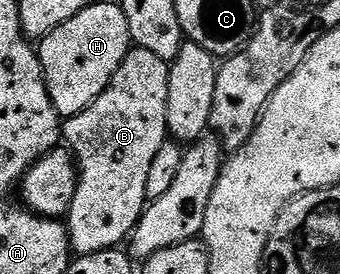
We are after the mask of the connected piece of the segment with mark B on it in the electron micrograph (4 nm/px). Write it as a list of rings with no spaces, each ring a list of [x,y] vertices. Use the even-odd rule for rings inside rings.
[[[132,46],[125,61],[113,73],[105,93],[93,101],[81,113],[64,118],[61,123],[61,139],[75,156],[75,166],[79,172],[77,193],[73,193],[73,205],[65,216],[67,236],[71,238],[71,250],[76,256],[101,253],[118,248],[119,243],[128,238],[139,224],[149,200],[145,184],[153,157],[157,157],[161,145],[168,142],[167,102],[169,101],[168,60],[149,53],[149,49]]]

